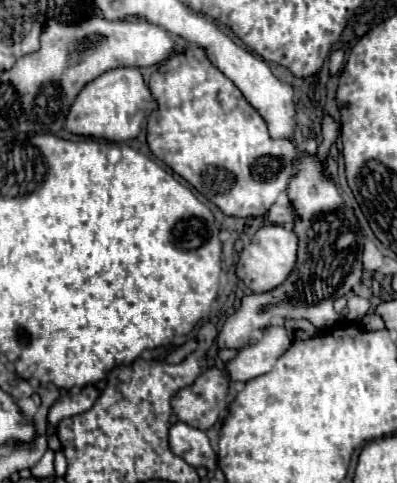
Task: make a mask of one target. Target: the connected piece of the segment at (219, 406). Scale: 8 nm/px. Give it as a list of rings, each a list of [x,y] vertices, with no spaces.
[[[208,368],[194,384],[172,398],[172,410],[182,422],[206,432],[224,412],[226,396],[228,376],[220,368]]]

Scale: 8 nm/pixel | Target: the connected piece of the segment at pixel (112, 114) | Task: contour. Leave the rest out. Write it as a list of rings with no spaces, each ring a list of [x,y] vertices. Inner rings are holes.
[[[116,68],[104,72],[102,76],[94,78],[82,92],[76,96],[70,112],[66,116],[66,130],[78,136],[92,136],[104,138],[108,142],[124,142],[136,138],[142,126],[144,116],[156,108],[156,102],[142,82],[142,74],[138,68]]]

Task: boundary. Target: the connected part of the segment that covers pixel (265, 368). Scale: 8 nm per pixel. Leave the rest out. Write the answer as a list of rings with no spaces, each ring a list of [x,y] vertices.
[[[280,326],[266,328],[264,338],[260,342],[242,348],[238,356],[226,364],[230,380],[248,382],[256,376],[270,372],[278,356],[282,356],[282,352],[286,352],[288,346],[290,346],[290,338],[284,328]]]

